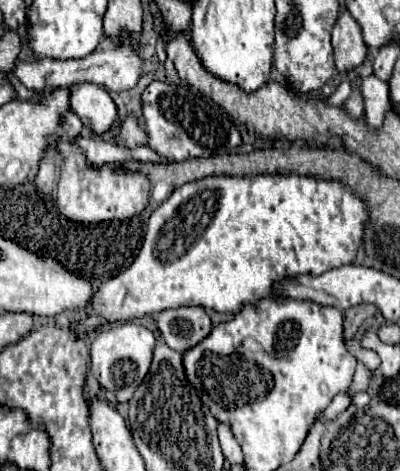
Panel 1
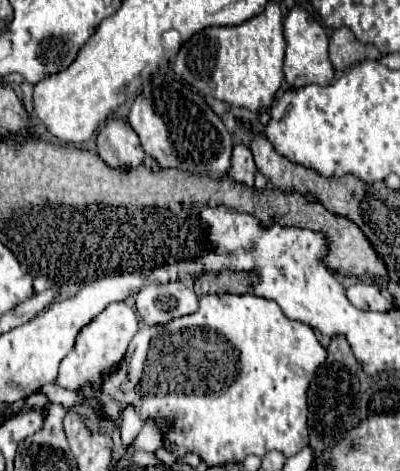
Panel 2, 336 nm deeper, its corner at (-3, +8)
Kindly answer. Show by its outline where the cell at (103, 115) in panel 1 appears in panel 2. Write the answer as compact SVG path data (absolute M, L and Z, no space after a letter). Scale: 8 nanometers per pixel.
M111 116L99 130L97 150L105 164L111 168L133 168L143 162L143 148L139 136L125 118Z

